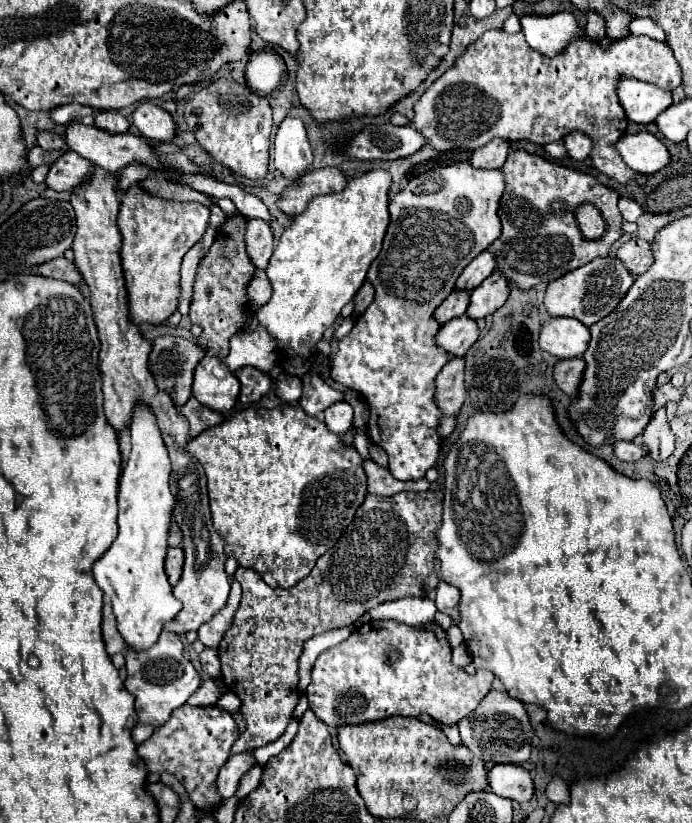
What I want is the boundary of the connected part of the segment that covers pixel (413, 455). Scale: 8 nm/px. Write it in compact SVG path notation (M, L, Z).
M468 162L440 166L412 178L408 186L390 200L390 226L384 246L366 274L366 280L376 290L374 302L356 320L350 334L340 340L338 352L332 360L332 380L366 398L370 406L370 420L366 424L368 436L376 446L386 450L390 472L398 480L424 478L426 470L432 468L440 456L442 436L438 434L438 426L442 412L434 398L434 380L450 356L434 342L440 328L434 310L454 290L460 272L500 236L500 218L496 212L502 192L502 170L476 170Z

